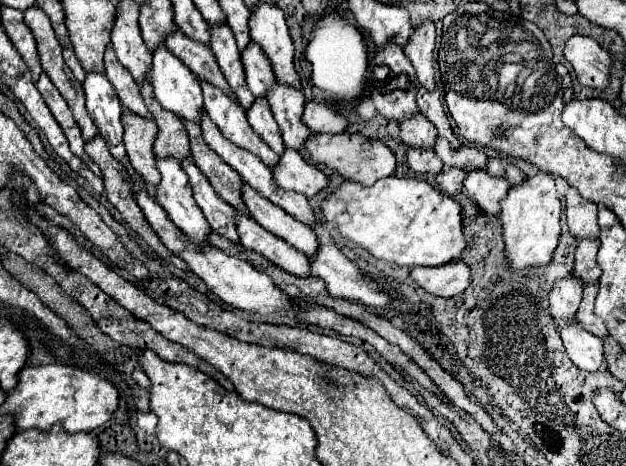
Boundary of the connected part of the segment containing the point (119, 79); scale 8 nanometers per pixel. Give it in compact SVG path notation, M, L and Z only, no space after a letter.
M113 47L105 49L105 75L107 79L111 81L111 85L115 87L119 99L121 99L121 105L127 107L129 111L137 113L137 115L147 115L151 117L151 113L147 111L143 99L141 99L141 93L139 93L139 87L135 83L135 79L131 77L131 73L117 61L115 57L115 51Z

